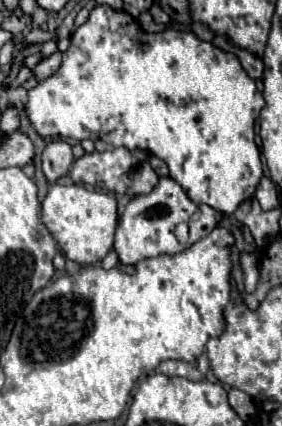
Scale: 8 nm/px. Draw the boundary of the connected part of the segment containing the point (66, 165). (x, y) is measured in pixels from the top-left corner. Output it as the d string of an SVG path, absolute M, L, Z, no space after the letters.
M63 140L51 142L43 150L43 158L41 160L43 160L43 174L45 174L45 178L49 180L49 184L55 184L73 166L71 146L67 142L63 142Z

